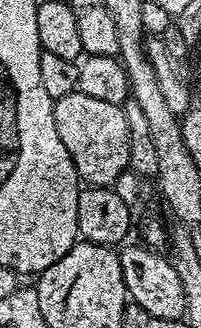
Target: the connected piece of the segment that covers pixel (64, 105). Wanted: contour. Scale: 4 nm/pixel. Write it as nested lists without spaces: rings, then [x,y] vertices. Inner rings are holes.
[[[74,90],[53,100],[53,116],[59,141],[67,145],[67,153],[78,176],[88,186],[113,187],[119,175],[130,170],[127,120],[122,106],[116,107]]]

